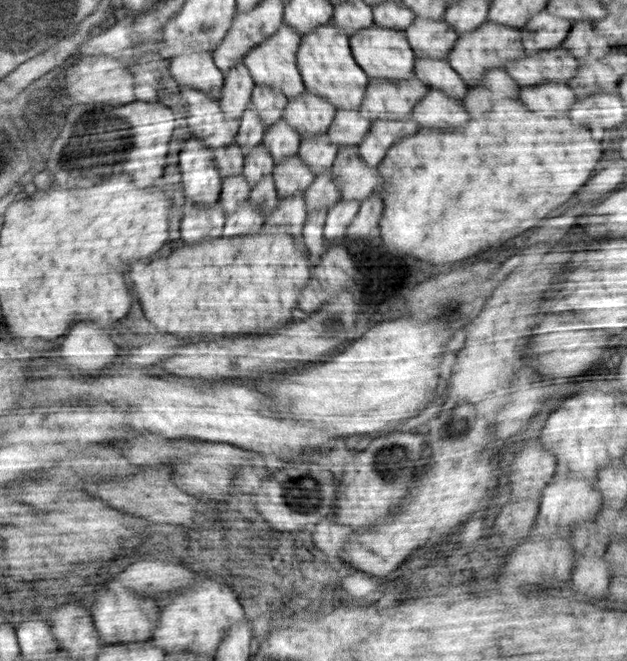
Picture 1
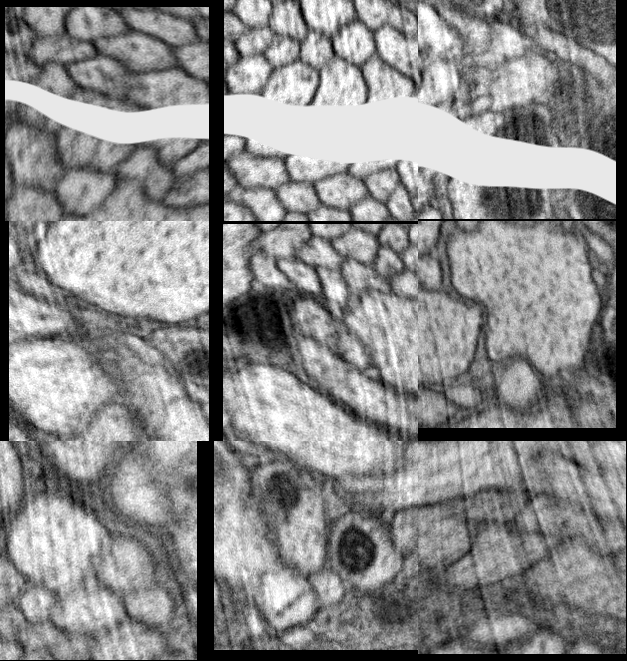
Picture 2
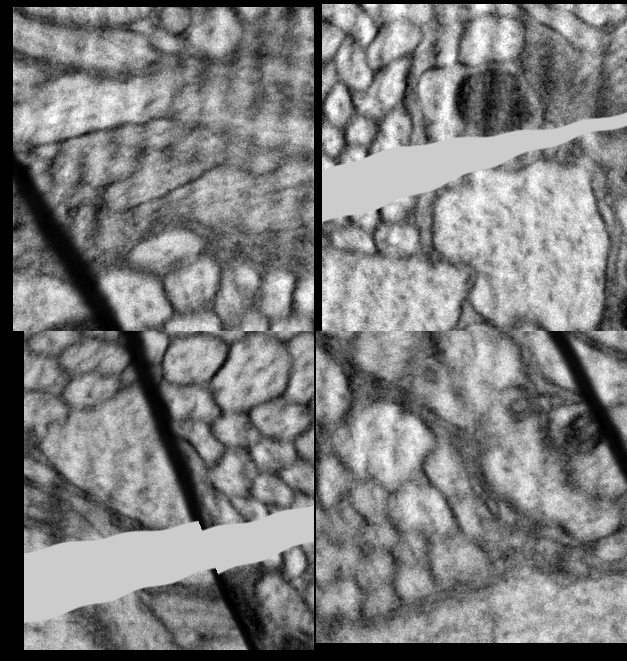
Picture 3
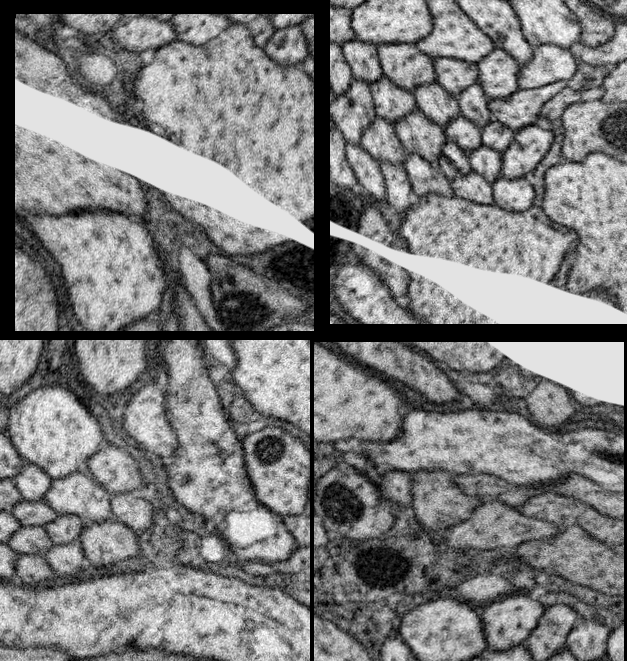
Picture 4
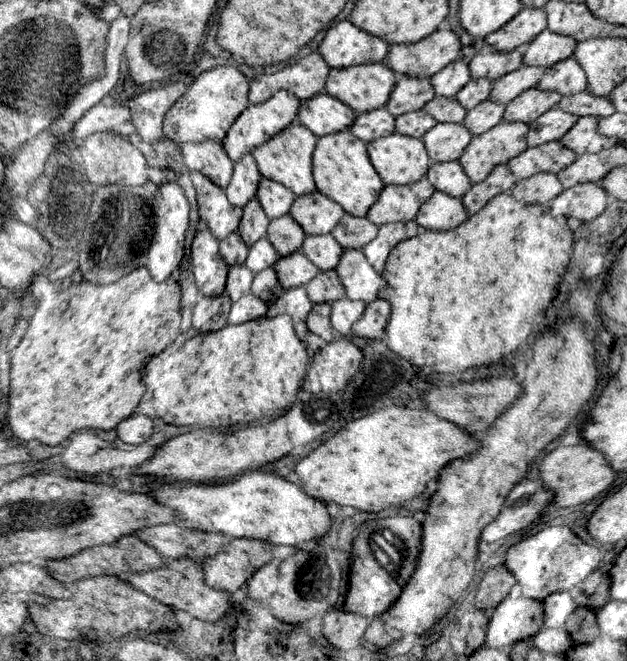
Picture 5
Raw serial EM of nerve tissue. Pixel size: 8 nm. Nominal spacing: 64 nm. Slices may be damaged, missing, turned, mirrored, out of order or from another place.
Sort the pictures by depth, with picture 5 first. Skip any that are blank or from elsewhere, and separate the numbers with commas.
5, 3, 1, 2, 4

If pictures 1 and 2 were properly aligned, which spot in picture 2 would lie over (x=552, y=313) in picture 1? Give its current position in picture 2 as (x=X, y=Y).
(x=106, y=397)

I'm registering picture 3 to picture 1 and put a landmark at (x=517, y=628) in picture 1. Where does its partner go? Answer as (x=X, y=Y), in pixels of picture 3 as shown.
(x=479, y=613)

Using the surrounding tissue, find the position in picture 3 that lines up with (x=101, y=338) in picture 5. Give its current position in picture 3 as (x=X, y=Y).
(x=518, y=228)

